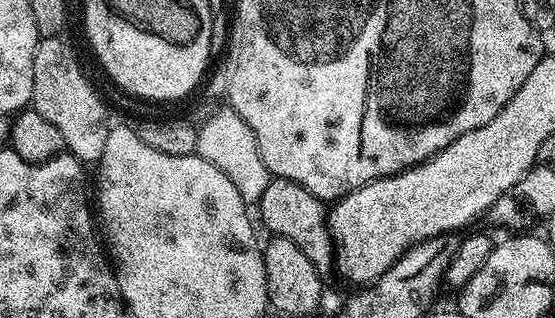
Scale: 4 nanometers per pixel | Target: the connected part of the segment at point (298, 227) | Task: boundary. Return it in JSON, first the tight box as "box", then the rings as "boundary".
{"box":[257,178,333,270],"boundary":[[[271,178],[265,192],[257,203],[257,210],[263,215],[263,224],[268,233],[289,238],[313,262],[313,266],[326,270],[333,264],[333,241],[329,227],[329,212],[324,201],[318,200],[309,190],[288,180]]]}

